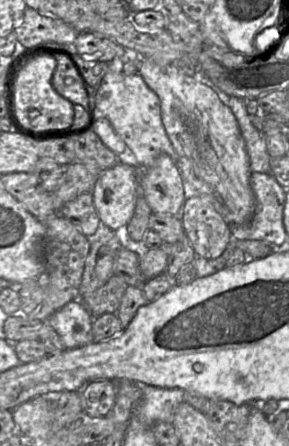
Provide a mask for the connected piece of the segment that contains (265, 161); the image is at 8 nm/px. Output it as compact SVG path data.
M216 89L216 93L220 100L232 110L238 121L241 134L245 141L251 171L270 174L271 156L267 150L265 136L264 133L261 133L254 127L251 116L246 109L246 101L229 96L219 89Z

